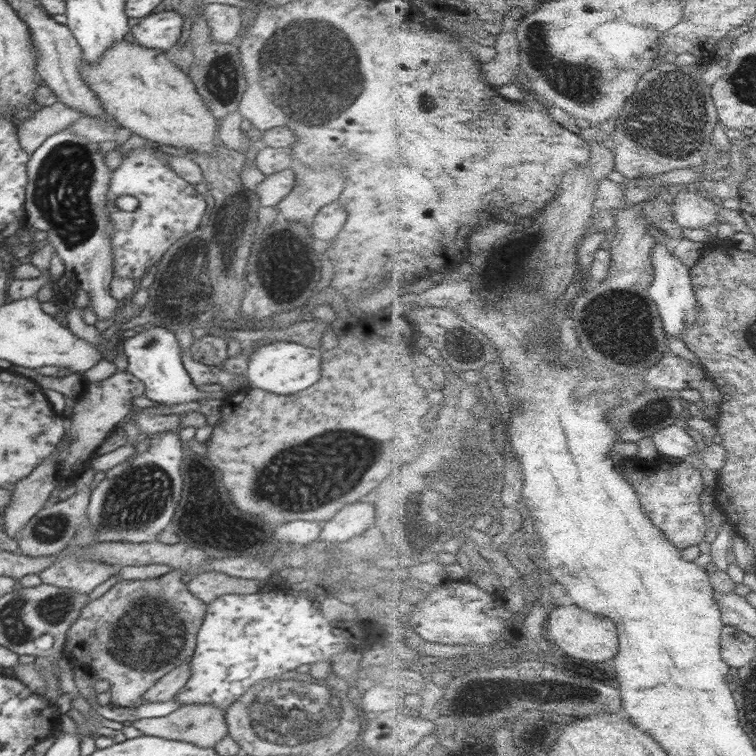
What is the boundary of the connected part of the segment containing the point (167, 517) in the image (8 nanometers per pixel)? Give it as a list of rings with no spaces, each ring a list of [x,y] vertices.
[[[173,430],[159,433],[144,453],[107,470],[103,481],[93,490],[87,514],[91,527],[98,531],[99,542],[156,542],[157,534],[171,522],[182,499],[182,440]]]

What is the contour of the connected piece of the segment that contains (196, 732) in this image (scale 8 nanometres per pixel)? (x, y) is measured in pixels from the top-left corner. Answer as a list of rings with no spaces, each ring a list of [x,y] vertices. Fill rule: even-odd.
[[[188,704],[188,706],[179,707],[167,716],[135,720],[131,725],[138,728],[142,735],[189,742],[202,748],[213,747],[221,738],[229,734],[225,711],[214,708],[212,704]]]

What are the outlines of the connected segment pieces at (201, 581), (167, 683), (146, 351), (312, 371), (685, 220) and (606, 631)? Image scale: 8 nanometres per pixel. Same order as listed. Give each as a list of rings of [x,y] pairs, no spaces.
[[[206,571],[186,578],[186,589],[204,604],[210,604],[220,596],[234,594],[238,580],[216,571]]]
[[[186,660],[176,668],[170,669],[158,682],[151,686],[142,697],[142,704],[154,704],[156,702],[168,702],[174,699],[176,693],[188,682],[191,670],[189,661]]]
[[[150,326],[140,330],[138,334],[124,340],[124,354],[128,357],[127,372],[134,375],[137,379],[145,384],[144,396],[158,402],[162,406],[156,408],[166,408],[182,404],[183,402],[190,402],[191,400],[198,400],[200,398],[200,391],[197,386],[192,383],[192,378],[186,372],[180,354],[180,344],[176,339],[174,333],[166,328],[160,326]]]
[[[275,338],[274,342],[258,347],[250,355],[245,375],[249,378],[251,388],[261,388],[274,394],[294,394],[318,382],[320,364],[322,364],[320,350],[306,348],[294,342],[282,342],[279,338]]]
[[[687,189],[677,195],[674,207],[677,222],[682,228],[707,229],[720,220],[721,205],[716,204],[708,197],[704,199],[694,190]]]
[[[571,601],[562,602],[560,607],[553,606],[549,615],[547,634],[555,648],[580,660],[613,663],[621,651],[621,637],[615,620],[586,610]]]

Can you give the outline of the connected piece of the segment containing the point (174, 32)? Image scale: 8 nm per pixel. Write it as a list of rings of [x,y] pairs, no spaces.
[[[176,10],[161,11],[142,17],[140,22],[132,27],[131,31],[139,45],[166,50],[170,44],[179,40],[182,32],[182,22],[183,17]]]

